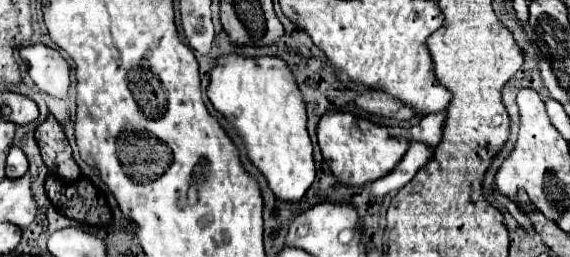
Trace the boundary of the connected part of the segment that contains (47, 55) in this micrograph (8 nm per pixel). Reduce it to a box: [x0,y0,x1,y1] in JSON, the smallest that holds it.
[19,43,69,97]

